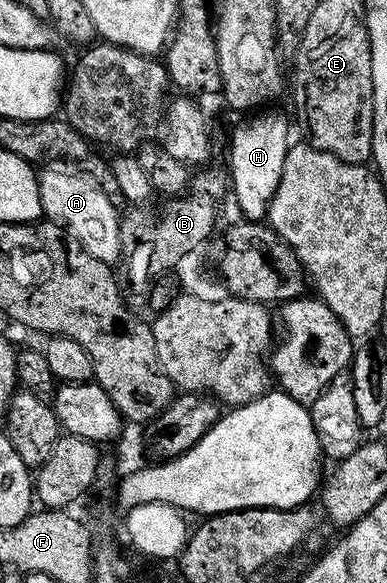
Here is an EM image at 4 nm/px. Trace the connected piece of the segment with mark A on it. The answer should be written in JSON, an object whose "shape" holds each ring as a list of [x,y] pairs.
{"shape":[[[64,167],[68,169],[40,169],[38,176],[40,178],[40,198],[44,208],[44,217],[53,221],[65,230],[71,240],[77,241],[85,251],[94,255],[94,259],[102,259],[102,263],[115,266],[116,260],[122,257],[120,238],[121,214],[116,214],[116,205],[113,198],[103,187],[97,183],[95,177],[81,171],[76,167]]]}

